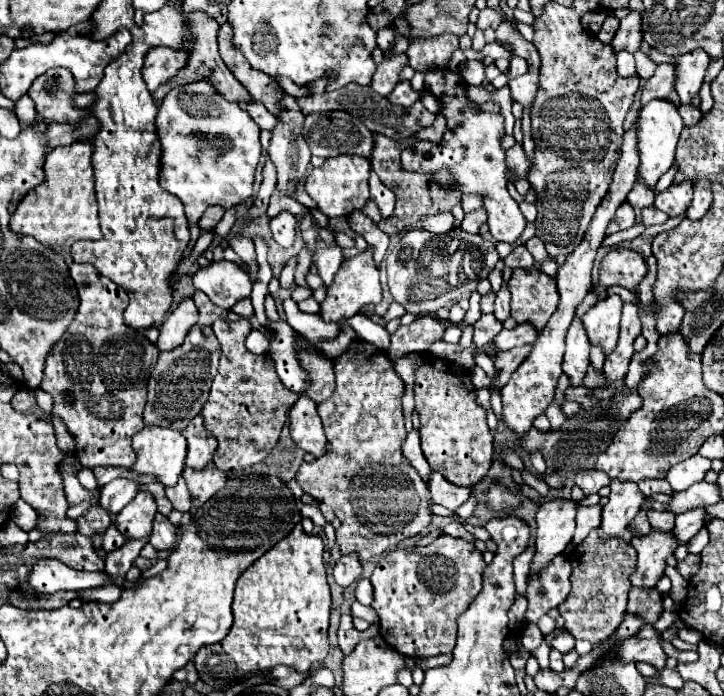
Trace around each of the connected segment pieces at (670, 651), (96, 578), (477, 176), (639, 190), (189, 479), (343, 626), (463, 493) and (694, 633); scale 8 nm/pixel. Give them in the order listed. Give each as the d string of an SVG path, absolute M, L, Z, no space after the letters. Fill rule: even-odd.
M671 644L665 646L665 652L667 652L667 656L673 656L677 662L694 662L697 660L696 651L677 650L677 648L673 648Z
M39 558L31 572L27 574L29 588L41 596L55 594L59 590L85 590L85 588L95 588L103 584L113 584L113 578L105 572L83 572L83 570L73 570L61 560L55 558Z
M441 34L425 40L411 38L411 48L407 50L409 64L425 74L425 88L433 92L433 96L441 102L441 114L447 118L447 132L443 136L443 144L431 142L413 142L401 152L401 164L411 172L425 172L431 178L439 180L443 186L457 186L463 194L483 194L489 214L491 236L499 242L517 242L521 232L525 230L525 216L521 214L517 202L507 192L507 174L505 174L505 152L501 150L501 134L503 116L479 112L477 104L467 98L467 86L463 78L455 72L447 70L447 62L451 54L459 48L459 38L453 34ZM435 64L437 70L427 70L427 66Z
M637 180L635 182L635 188L629 192L629 196L627 196L627 202L633 206L633 210L635 210L635 224L641 224L641 210L645 208L645 206L653 206L653 200L655 200L655 192L651 190L651 188L647 188L647 184L645 182L641 182L641 180Z
M209 464L209 468L205 468L205 472L193 472L191 468L185 468L183 478L191 492L193 510L199 508L201 504L205 504L211 496L215 496L227 482L227 474L219 468L215 468L215 464Z
M345 614L345 616L341 616L341 624L339 624L339 630L337 630L339 648L343 650L343 654L349 654L349 652L353 652L355 644L357 644L361 638L365 638L365 636L371 638L373 635L376 636L377 634L379 634L377 625L370 626L369 629L364 632L355 630L353 618L351 618L349 614Z
M433 472L429 476L427 486L429 486L429 492L431 492L431 500L445 506L445 508L449 508L451 512L455 512L471 496L469 488L461 488L461 486L451 484L439 472Z
M683 626L681 632L679 632L679 638L685 640L685 642L691 642L691 644L699 644L699 642L703 640L703 634L701 634L699 630L695 630L695 628L687 628L687 626Z

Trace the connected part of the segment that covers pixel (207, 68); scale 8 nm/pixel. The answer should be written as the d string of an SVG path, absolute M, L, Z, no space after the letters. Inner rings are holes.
M201 20L201 24L197 24L197 44L193 46L193 52L189 52L189 64L185 68L181 68L181 72L177 72L177 76L173 76L173 80L169 80L167 86L161 86L153 94L157 104L165 98L165 94L171 88L177 88L177 86L183 86L183 84L191 84L191 82L197 82L197 80L207 80L213 86L213 90L217 90L217 94L221 94L229 102L237 102L241 106L253 102L251 94L245 92L245 86L229 72L229 68L221 60L221 56L217 52L217 32L219 32L219 24L215 20Z

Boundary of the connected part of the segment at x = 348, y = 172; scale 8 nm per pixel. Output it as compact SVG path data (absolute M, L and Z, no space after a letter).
M335 156L327 158L323 166L313 168L305 180L307 194L317 202L317 210L333 216L347 216L349 212L363 208L369 200L369 160L363 156Z

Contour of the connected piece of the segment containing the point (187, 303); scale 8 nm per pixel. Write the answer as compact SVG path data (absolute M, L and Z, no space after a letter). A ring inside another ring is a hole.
M185 296L179 306L169 314L165 324L159 328L159 340L157 346L159 350L169 350L177 348L187 336L187 332L197 324L197 308L193 298Z

